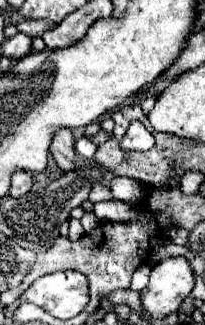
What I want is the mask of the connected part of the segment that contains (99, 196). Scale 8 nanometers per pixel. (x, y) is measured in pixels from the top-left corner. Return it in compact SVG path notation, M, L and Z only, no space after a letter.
M99 184L99 186L93 186L91 194L89 194L89 200L91 202L105 202L105 200L115 200L111 194L109 194L109 188Z

